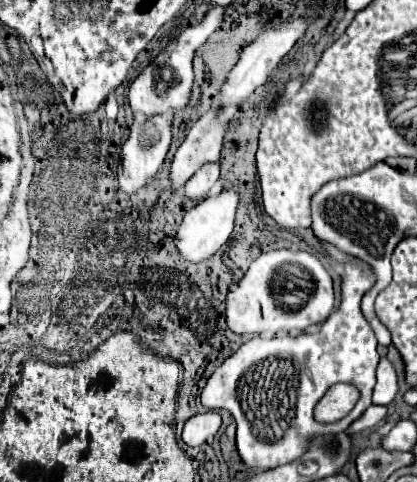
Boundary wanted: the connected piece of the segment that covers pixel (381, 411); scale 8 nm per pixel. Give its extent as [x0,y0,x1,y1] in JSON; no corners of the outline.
[347,405,387,435]

